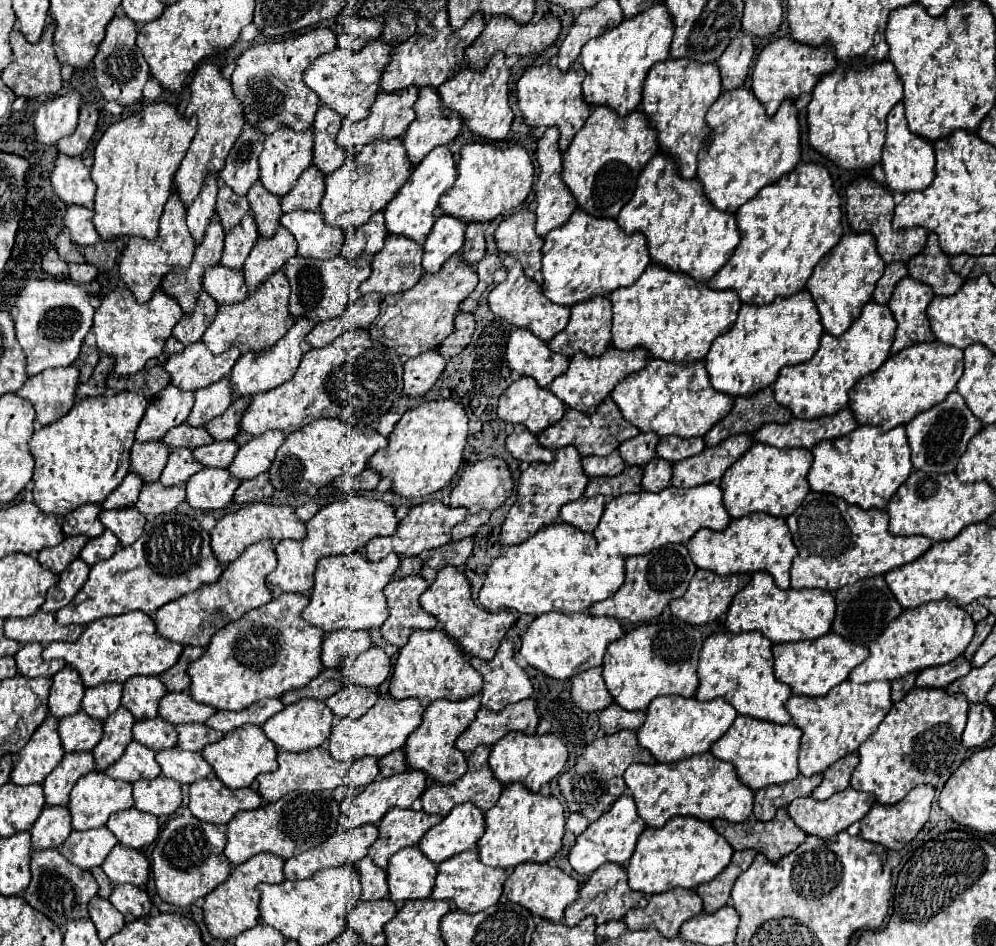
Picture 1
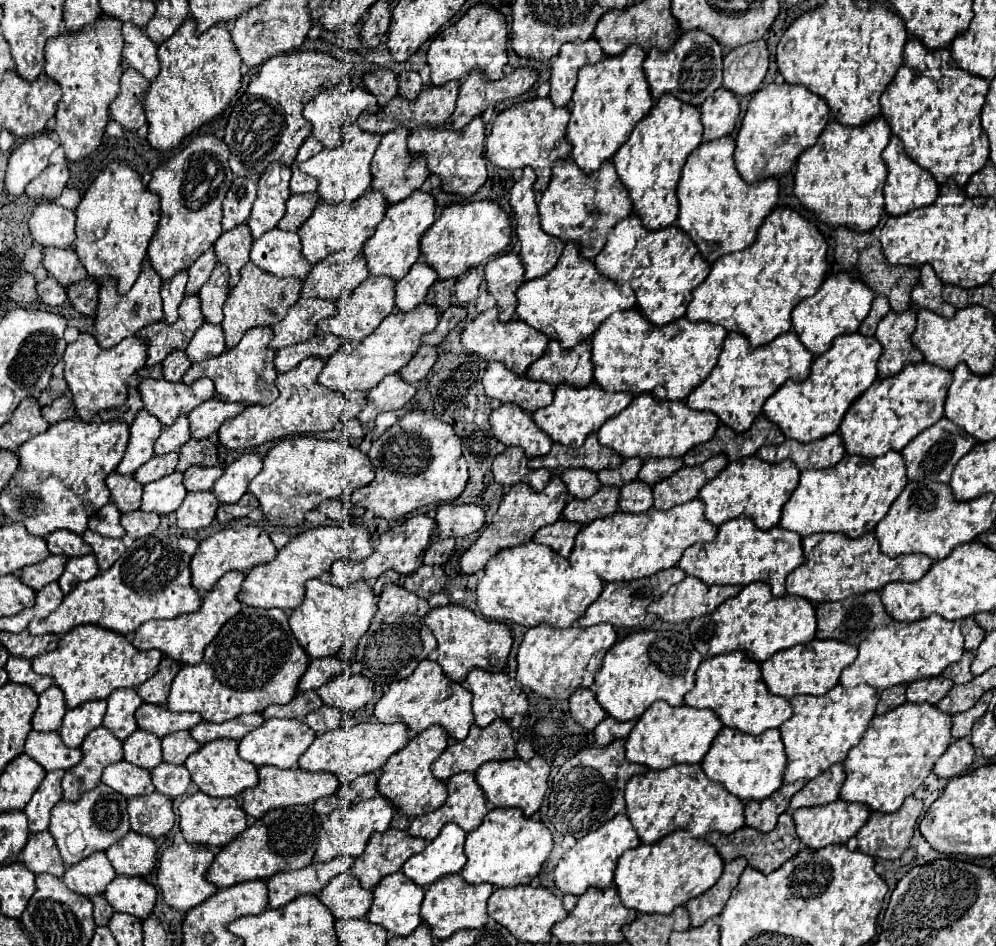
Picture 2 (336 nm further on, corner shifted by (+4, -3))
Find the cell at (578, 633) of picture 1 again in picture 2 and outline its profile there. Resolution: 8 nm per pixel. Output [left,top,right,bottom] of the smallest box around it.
[516,624,616,700]

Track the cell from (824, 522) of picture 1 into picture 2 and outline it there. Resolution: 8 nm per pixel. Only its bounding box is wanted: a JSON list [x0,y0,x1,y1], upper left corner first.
[786,532,932,602]

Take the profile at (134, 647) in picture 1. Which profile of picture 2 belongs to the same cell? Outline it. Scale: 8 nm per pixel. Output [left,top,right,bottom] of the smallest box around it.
[32,626,160,708]

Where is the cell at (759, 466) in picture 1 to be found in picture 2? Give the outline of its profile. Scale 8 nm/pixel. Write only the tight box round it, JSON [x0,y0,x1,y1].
[698,456,800,530]

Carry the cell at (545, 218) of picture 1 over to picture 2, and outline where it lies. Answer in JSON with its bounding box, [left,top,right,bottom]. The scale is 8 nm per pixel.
[510,168,564,280]

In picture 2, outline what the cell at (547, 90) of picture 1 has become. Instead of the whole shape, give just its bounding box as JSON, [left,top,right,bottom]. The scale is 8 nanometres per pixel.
[486,98,570,192]

